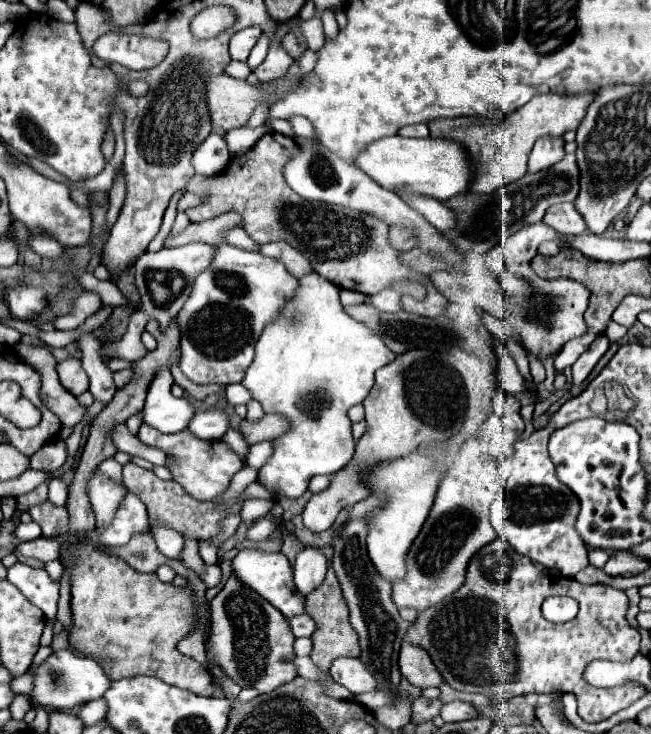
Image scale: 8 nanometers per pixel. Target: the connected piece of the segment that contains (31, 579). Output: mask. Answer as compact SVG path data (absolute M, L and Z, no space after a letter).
M16 562L8 568L8 582L12 582L32 604L36 604L46 617L40 647L51 645L53 639L53 622L56 619L56 604L60 584L48 576L44 568L32 568L22 562Z

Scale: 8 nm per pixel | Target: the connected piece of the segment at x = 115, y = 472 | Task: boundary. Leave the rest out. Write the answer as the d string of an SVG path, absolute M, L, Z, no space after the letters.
M114 458L104 460L104 462L102 462L98 468L100 468L100 472L104 472L106 476L110 476L112 480L122 482L122 464L118 464Z

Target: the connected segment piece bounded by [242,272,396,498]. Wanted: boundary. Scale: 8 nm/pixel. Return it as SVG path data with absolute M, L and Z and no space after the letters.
M316 272L300 278L300 288L296 290L292 302L288 302L282 316L278 316L278 320L268 324L268 328L262 332L256 344L256 356L242 380L242 384L252 392L252 398L262 404L264 412L282 414L292 422L290 430L274 440L274 454L258 472L258 482L264 484L274 496L282 494L286 498L298 498L308 490L312 476L332 476L342 470L348 460L352 460L356 444L352 438L348 408L362 404L374 384L374 372L396 358L396 354L388 350L378 334L344 312L338 292L340 288Z

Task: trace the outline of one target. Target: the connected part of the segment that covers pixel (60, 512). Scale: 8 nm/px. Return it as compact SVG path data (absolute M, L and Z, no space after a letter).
M42 502L38 506L32 506L30 510L32 520L42 528L42 536L62 536L68 532L68 510Z

